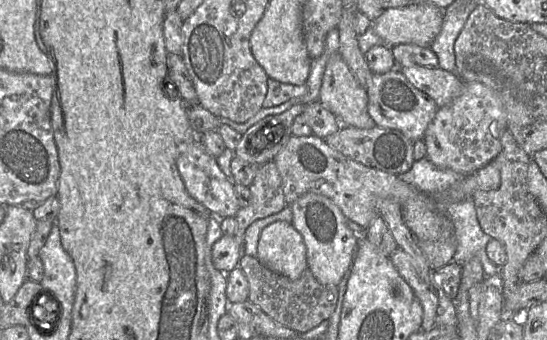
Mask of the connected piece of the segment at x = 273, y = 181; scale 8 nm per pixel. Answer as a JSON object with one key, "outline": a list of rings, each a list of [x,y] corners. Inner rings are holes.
{"outline":[[[273,160],[260,165],[253,182],[249,186],[249,191],[250,203],[246,207],[241,207],[235,215],[237,226],[233,236],[241,245],[242,253],[244,236],[247,228],[256,220],[276,214],[286,206],[285,196],[282,189],[282,180]]]}

